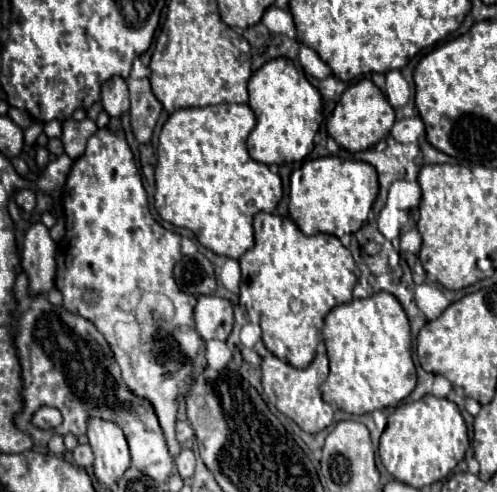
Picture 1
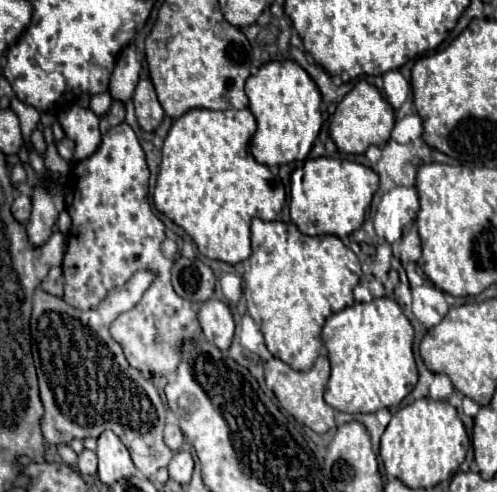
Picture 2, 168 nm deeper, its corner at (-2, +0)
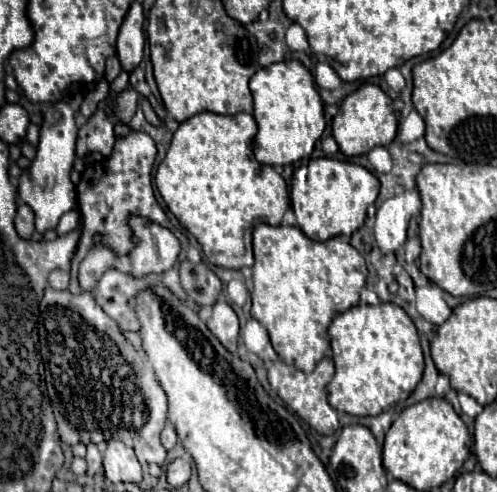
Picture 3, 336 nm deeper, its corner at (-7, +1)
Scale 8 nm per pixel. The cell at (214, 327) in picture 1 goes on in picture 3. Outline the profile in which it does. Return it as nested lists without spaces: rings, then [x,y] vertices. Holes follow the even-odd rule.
[[[217,300],[211,312],[211,318],[207,320],[207,328],[217,336],[217,340],[229,350],[235,352],[237,350],[237,336],[239,336],[239,320],[237,314],[233,312],[233,308],[223,302]]]

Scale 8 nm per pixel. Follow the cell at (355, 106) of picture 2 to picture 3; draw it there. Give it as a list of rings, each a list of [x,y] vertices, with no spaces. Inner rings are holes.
[[[365,82],[349,94],[333,118],[333,138],[345,156],[367,154],[375,146],[389,146],[397,134],[399,120],[393,109],[393,100],[379,86]]]

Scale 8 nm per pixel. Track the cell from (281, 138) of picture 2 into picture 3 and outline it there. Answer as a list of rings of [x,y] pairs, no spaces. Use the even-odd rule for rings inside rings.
[[[297,60],[277,62],[257,70],[249,80],[249,88],[255,100],[253,116],[259,126],[253,142],[255,158],[269,166],[285,166],[307,158],[325,130],[323,100],[311,72]]]

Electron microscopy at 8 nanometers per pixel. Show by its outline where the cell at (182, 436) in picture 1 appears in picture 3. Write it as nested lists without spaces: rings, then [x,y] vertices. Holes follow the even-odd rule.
[[[167,422],[165,430],[161,432],[161,442],[167,450],[171,450],[177,444],[177,434],[175,434],[175,426],[171,426],[171,422]]]

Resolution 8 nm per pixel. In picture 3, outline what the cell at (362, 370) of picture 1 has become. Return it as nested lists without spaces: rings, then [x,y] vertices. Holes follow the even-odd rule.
[[[357,304],[337,314],[328,328],[335,374],[327,386],[329,404],[355,416],[377,416],[389,406],[403,402],[423,376],[423,352],[419,334],[407,312],[393,304]]]

